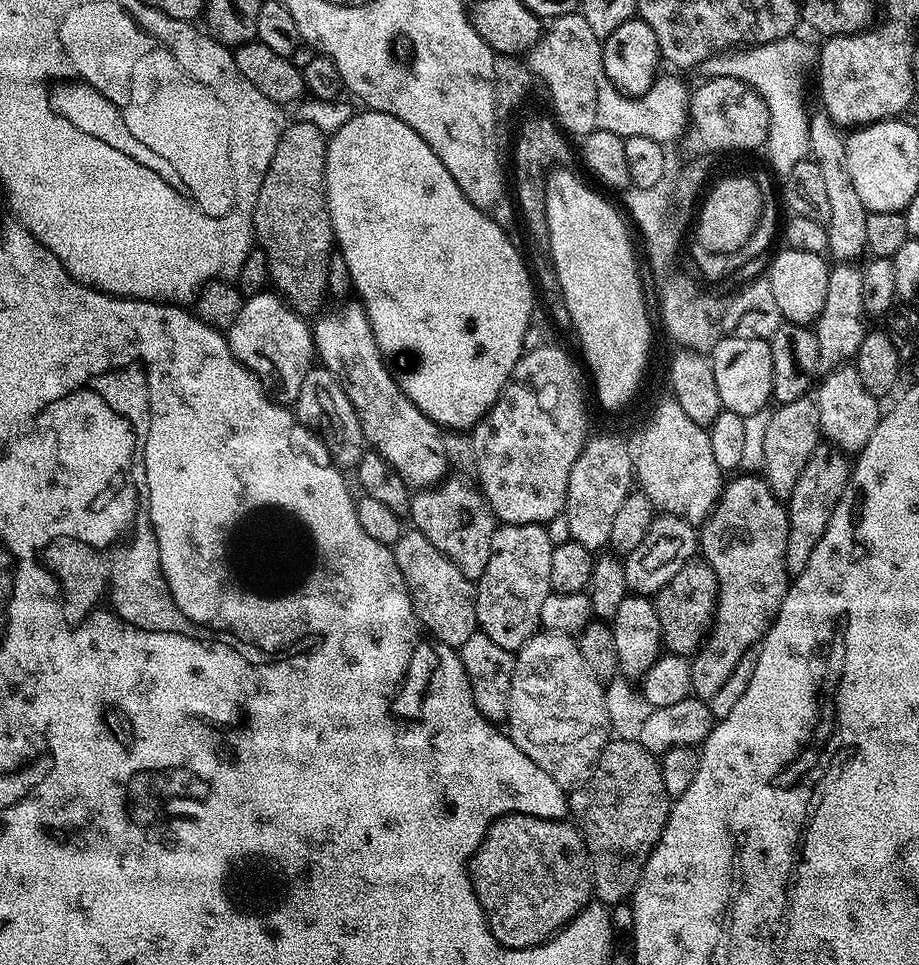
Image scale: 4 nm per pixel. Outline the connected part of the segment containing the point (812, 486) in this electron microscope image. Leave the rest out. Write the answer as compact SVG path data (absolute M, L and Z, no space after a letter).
M821 442L816 445L814 454L806 462L792 495L786 501L788 510L788 537L786 538L786 566L789 573L798 574L806 570L814 546L826 534L826 526L834 514L834 506L843 498L852 477L852 464L849 457L834 444Z

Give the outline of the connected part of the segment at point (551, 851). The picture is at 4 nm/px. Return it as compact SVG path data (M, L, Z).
M512 813L495 820L469 864L472 889L482 906L488 928L500 945L510 949L543 944L591 903L593 897L591 861L584 838L568 820L540 819Z

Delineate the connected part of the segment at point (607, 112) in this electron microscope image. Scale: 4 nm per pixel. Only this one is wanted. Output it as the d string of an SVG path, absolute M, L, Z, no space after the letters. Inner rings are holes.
M579 11L571 12L558 17L547 25L546 31L540 40L526 53L526 63L535 79L548 87L552 95L552 108L559 127L565 133L573 132L576 138L582 138L594 130L610 130L610 134L618 134L622 137L641 136L642 138L654 138L654 142L665 146L671 145L671 140L679 141L683 137L688 126L688 97L689 85L684 85L676 76L657 75L656 81L650 86L650 90L641 96L623 96L606 78L606 70L602 62L604 49L602 41L590 30L590 22L581 16Z

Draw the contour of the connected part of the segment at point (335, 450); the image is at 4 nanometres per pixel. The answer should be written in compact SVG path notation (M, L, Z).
M314 366L306 374L306 379L302 382L302 390L298 390L294 416L301 425L318 433L319 439L335 467L341 470L355 469L356 463L362 459L366 451L364 431L358 422L358 414L350 402L350 398L346 398L346 390L342 390L340 379L334 374L330 374L328 368Z

